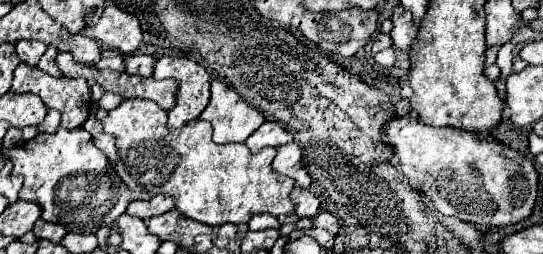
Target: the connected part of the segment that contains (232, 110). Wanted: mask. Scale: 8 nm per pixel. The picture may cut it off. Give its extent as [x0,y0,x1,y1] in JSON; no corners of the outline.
[200,80,264,144]

